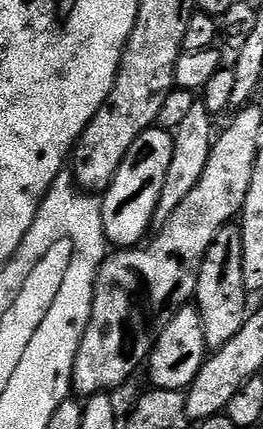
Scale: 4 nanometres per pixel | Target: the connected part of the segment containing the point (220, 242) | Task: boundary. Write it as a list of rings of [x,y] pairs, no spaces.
[[[236,222],[228,223],[219,233],[205,254],[203,265],[199,269],[195,306],[203,321],[205,346],[210,352],[218,351],[239,329],[243,329],[247,318],[245,311],[247,292],[241,279],[241,229]]]

